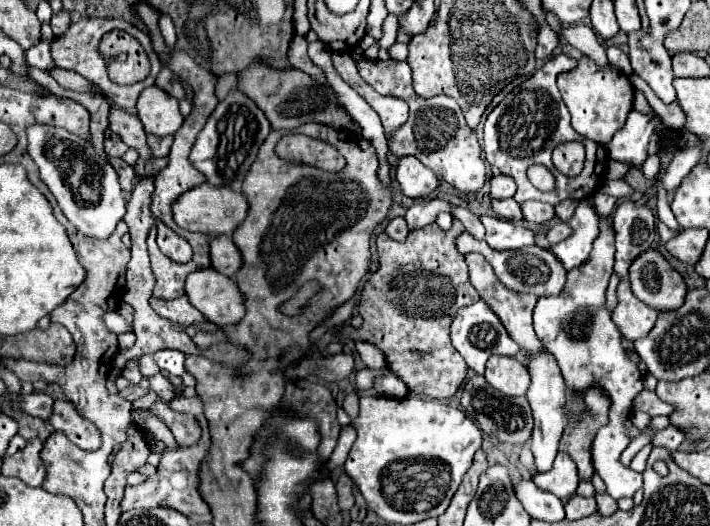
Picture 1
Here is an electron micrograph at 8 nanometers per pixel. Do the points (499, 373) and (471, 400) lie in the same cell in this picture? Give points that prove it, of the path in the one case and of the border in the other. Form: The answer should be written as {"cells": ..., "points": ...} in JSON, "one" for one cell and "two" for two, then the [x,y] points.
{"cells":"two","points":[[484,375],[487,382],[495,390],[499,390],[499,392],[507,396],[517,397],[526,395]]}

